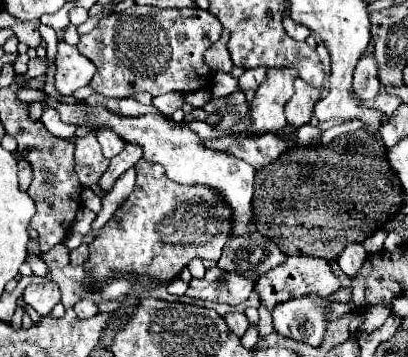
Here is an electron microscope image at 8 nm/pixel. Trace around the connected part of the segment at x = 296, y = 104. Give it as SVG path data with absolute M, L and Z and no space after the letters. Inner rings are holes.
M295 78L295 94L293 98L285 104L285 116L287 122L293 126L303 126L311 120L311 112L315 102L319 100L319 92L311 88L309 84L301 82L301 78Z

